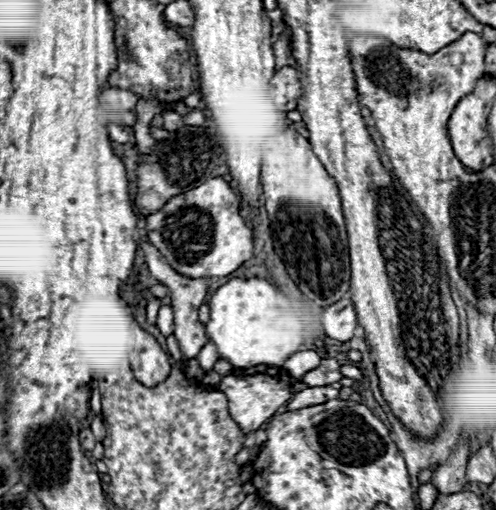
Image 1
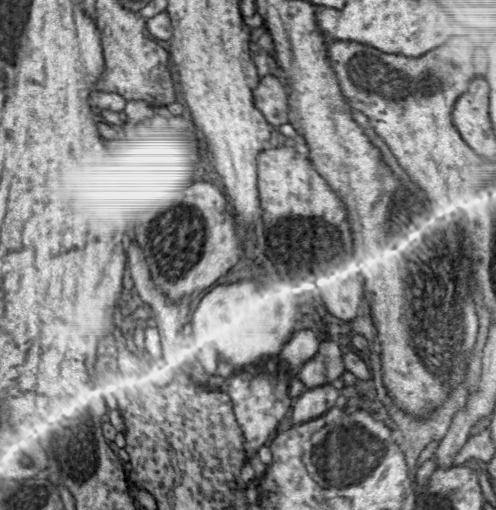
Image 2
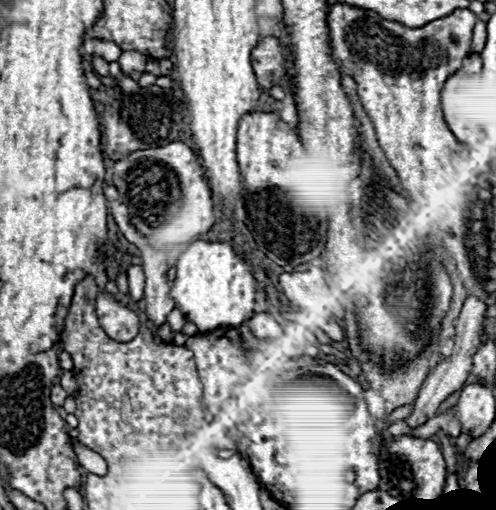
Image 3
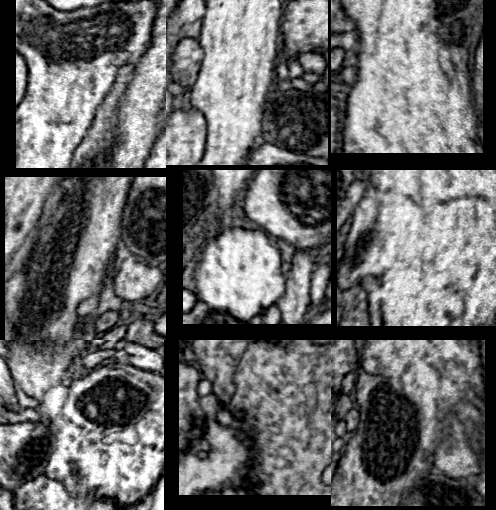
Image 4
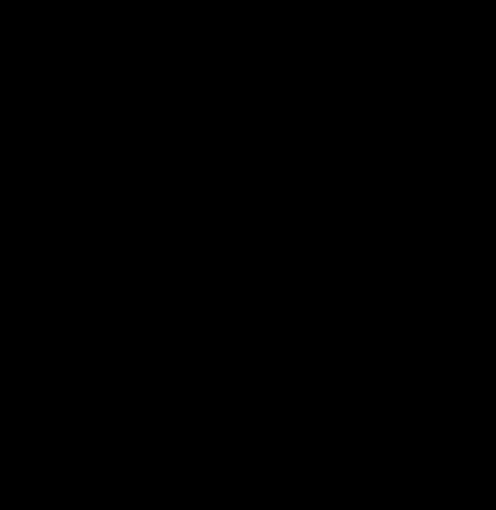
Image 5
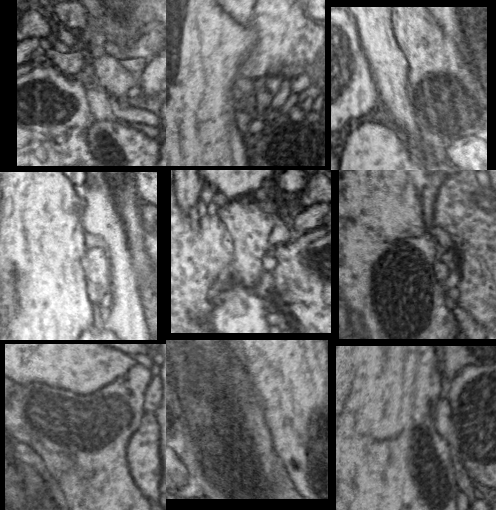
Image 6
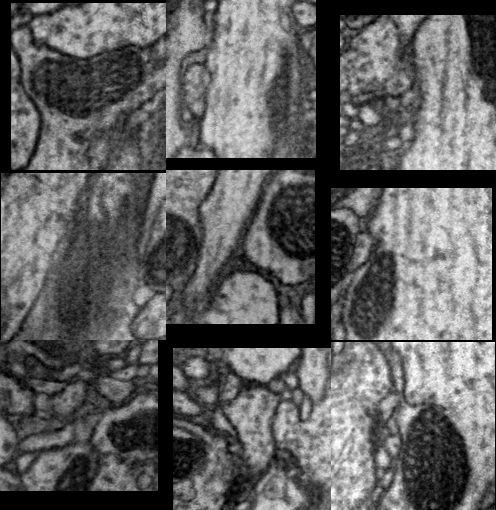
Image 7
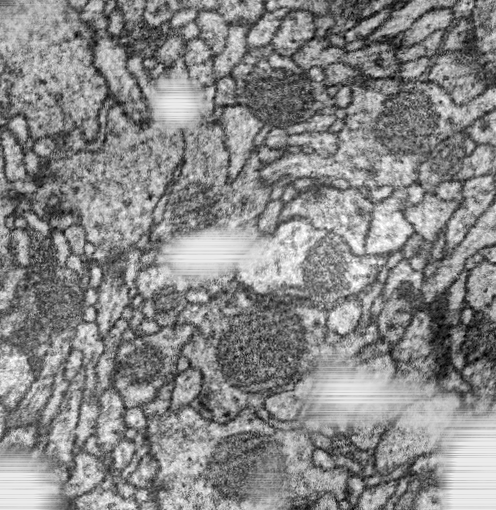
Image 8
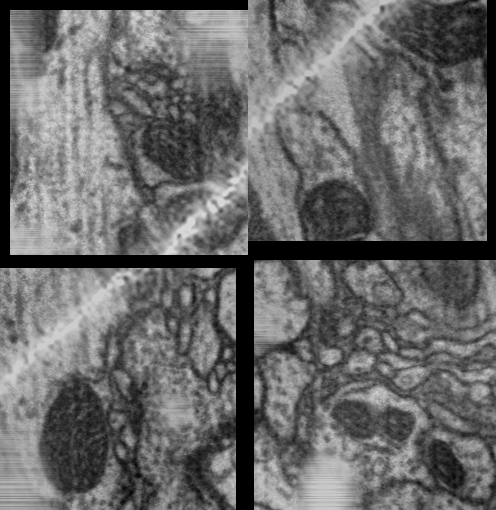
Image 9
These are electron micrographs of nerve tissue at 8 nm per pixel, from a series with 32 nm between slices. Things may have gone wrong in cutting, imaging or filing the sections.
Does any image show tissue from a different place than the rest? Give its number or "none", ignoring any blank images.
8

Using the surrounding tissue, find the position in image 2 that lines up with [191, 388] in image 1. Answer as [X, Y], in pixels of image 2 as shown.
[198, 389]

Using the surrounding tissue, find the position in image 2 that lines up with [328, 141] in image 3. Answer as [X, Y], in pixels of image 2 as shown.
[348, 172]

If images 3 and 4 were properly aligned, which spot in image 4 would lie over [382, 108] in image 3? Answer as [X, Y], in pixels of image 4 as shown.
[88, 91]

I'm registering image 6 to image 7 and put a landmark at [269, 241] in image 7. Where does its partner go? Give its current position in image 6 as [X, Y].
[352, 87]

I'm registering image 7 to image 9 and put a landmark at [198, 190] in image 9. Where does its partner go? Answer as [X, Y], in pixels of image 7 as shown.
[307, 182]

